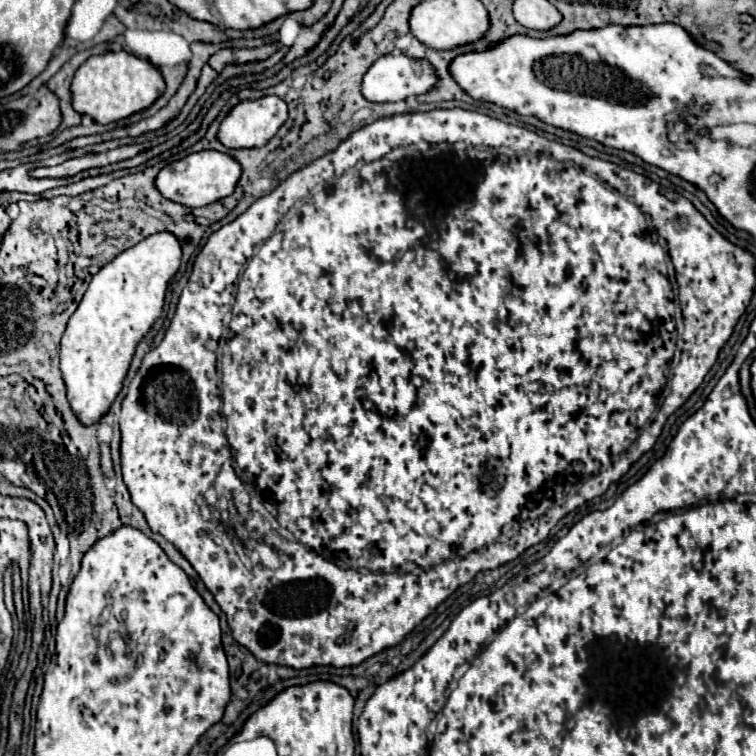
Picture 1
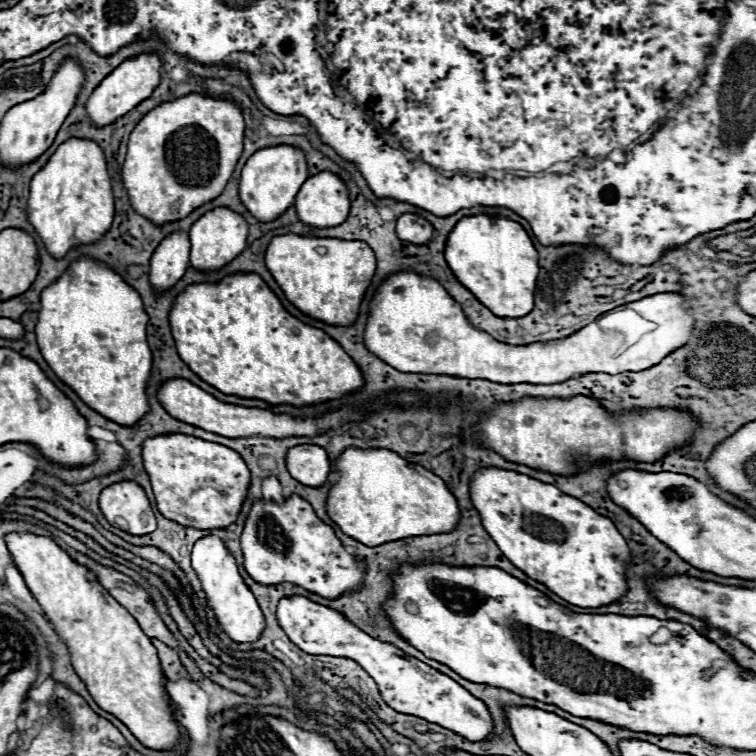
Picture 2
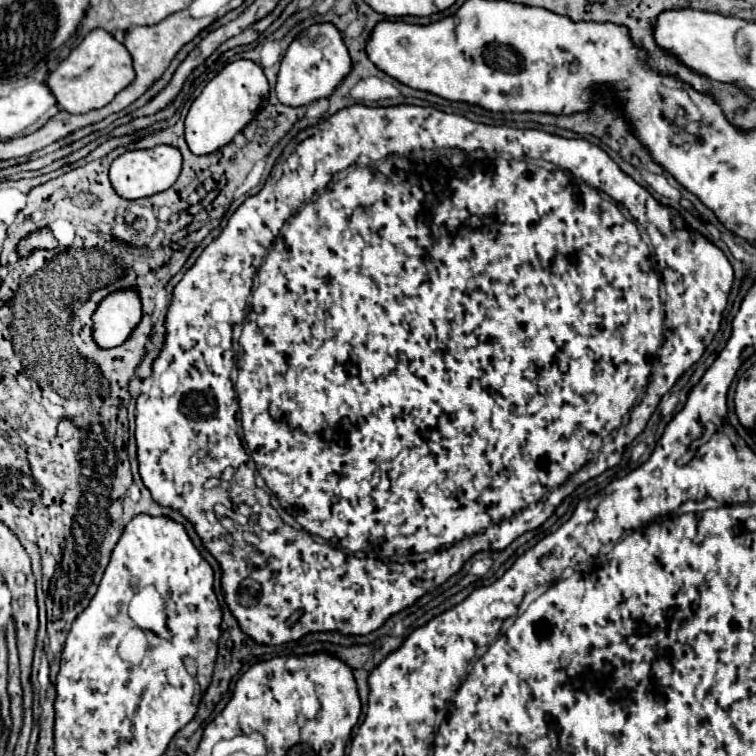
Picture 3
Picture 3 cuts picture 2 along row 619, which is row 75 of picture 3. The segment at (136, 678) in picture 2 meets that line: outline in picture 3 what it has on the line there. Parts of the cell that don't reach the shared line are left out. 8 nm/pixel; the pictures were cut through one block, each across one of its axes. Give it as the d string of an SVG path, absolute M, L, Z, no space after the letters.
M96 28L84 36L78 48L74 48L54 72L48 74L46 84L54 94L58 108L70 114L84 114L88 110L106 106L120 90L128 86L128 82L132 82L132 78L132 58L126 46L120 44L110 32Z

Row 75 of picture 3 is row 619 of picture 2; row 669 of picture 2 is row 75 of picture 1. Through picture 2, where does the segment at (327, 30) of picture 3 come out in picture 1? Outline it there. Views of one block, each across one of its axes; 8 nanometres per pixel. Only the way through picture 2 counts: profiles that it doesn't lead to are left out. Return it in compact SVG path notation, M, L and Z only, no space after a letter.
M386 54L382 58L378 58L368 72L362 78L362 94L366 100L370 102L398 102L398 100L406 100L408 96L418 96L428 92L432 86L436 84L436 76L434 76L434 68L430 66L430 62L426 60L414 60L408 56L394 56L394 54Z

